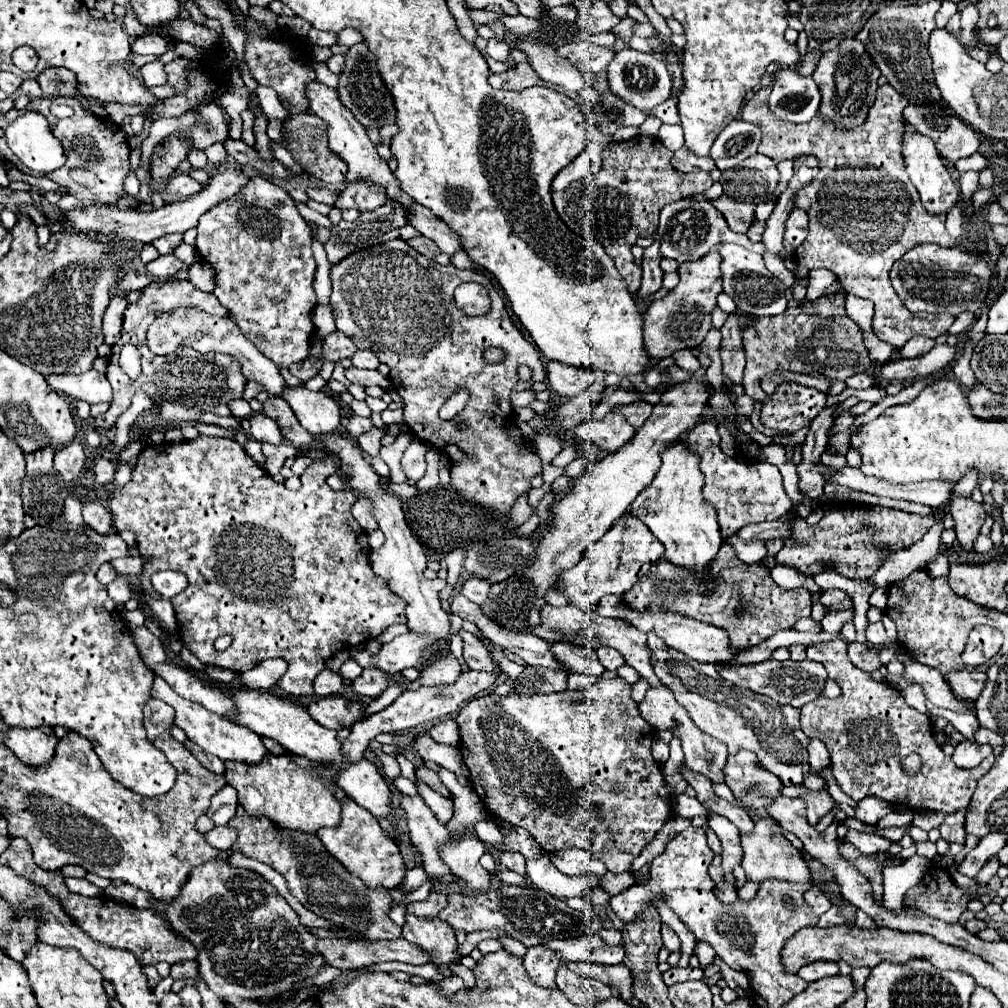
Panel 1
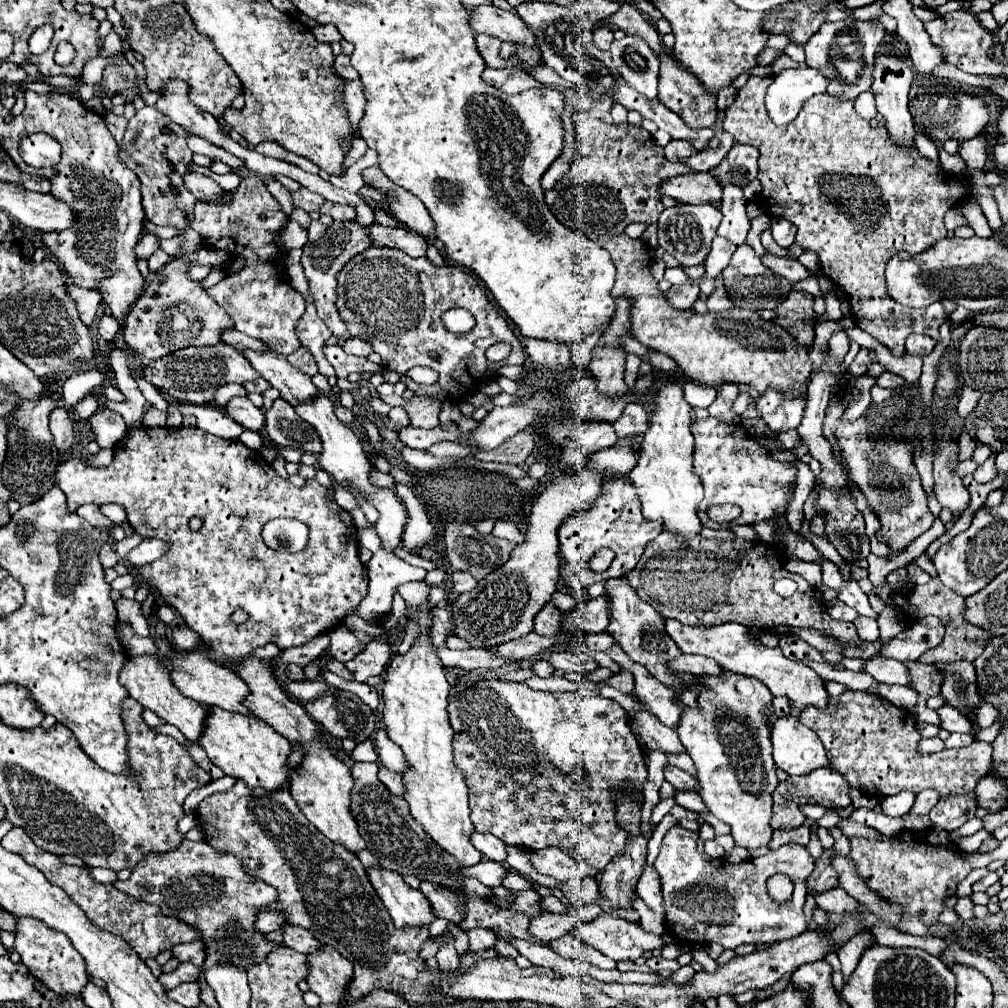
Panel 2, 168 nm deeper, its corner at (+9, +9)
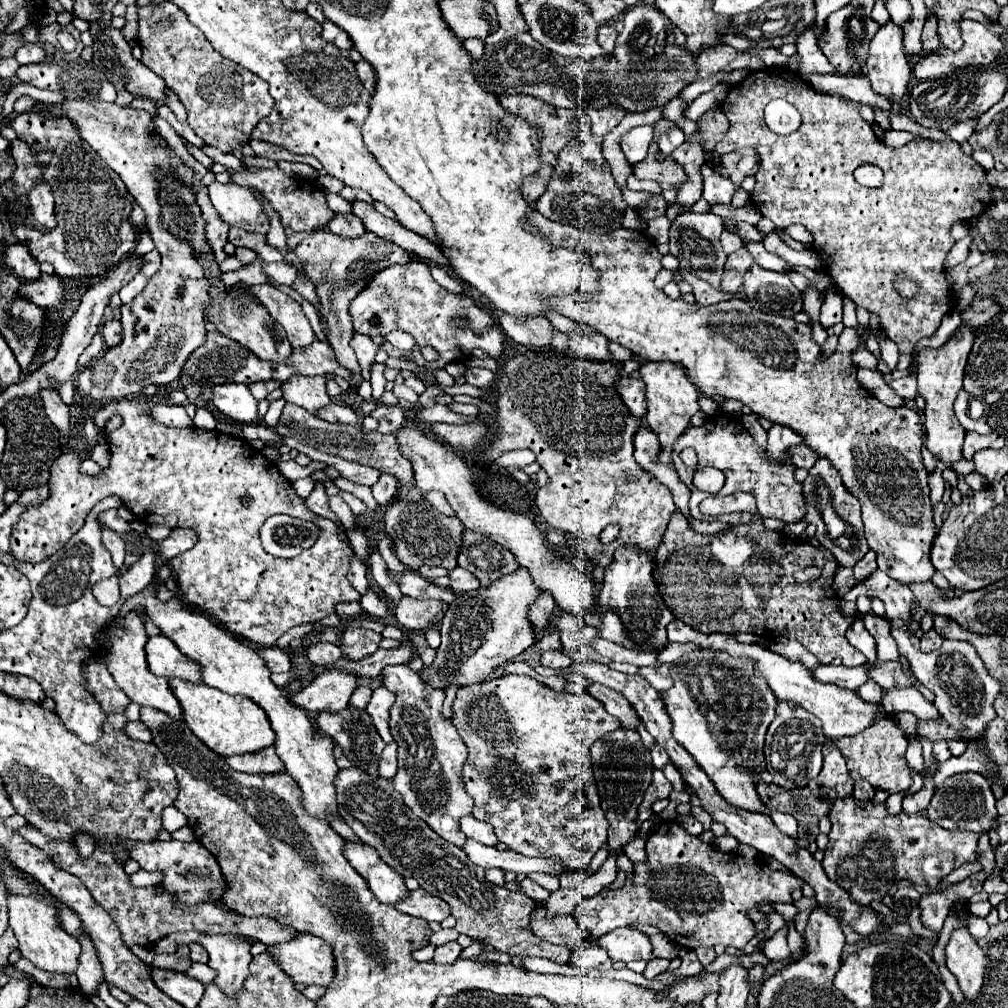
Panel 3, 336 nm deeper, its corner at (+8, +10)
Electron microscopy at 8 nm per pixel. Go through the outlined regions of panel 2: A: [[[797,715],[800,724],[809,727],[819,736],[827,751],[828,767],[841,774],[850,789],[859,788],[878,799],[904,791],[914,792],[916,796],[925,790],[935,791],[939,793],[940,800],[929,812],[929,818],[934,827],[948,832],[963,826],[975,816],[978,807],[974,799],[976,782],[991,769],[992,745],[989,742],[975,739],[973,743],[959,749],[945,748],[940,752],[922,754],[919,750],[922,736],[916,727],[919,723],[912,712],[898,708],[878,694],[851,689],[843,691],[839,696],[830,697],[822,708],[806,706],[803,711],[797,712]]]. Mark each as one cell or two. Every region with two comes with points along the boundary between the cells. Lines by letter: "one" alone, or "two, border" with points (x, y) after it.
A: two, border (973, 793), (959, 793), (940, 798)

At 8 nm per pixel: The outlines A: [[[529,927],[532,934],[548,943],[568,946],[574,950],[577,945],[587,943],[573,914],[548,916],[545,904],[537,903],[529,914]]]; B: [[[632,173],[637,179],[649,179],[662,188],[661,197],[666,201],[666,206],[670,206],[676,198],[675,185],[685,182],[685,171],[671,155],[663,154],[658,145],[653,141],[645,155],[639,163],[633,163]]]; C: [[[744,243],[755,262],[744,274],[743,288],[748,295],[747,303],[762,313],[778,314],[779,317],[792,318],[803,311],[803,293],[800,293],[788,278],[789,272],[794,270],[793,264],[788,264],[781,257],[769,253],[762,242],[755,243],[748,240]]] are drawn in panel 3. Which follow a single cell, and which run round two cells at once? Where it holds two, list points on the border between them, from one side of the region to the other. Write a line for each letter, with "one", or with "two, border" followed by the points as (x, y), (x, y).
A: one
B: one
C: two, border (755, 264), (757, 263), (764, 268), (787, 274)

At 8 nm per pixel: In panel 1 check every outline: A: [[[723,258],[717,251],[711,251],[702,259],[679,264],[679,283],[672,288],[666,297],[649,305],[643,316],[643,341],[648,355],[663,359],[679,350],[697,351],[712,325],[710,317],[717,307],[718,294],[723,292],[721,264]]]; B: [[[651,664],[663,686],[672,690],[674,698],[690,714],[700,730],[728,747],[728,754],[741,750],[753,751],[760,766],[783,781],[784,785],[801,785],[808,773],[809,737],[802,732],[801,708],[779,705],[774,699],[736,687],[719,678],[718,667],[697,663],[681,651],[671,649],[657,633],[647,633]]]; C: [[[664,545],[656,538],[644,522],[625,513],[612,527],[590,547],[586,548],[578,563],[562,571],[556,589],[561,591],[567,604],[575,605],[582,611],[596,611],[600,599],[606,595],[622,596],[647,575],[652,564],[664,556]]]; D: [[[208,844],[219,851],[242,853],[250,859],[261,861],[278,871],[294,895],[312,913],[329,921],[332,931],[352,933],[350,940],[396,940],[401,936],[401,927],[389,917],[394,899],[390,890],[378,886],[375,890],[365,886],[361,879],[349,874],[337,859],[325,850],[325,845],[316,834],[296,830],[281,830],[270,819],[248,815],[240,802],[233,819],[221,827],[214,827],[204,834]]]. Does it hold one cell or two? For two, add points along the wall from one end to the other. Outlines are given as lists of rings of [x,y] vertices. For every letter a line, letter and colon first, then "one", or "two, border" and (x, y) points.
A: one
B: one
C: one
D: two, border (227, 826), (231, 826), (236, 834), (231, 850)

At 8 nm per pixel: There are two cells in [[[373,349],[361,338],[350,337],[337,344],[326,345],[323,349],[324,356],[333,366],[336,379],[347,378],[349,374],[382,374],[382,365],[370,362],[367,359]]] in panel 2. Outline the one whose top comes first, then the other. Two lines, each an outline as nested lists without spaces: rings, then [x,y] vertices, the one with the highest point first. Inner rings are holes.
[[[350,337],[345,341],[341,341],[342,348],[346,354],[352,354],[352,356],[367,357],[372,354],[373,349],[361,338]]]
[[[341,342],[333,345],[326,345],[323,349],[324,356],[329,364],[333,366],[336,379],[347,378],[349,374],[382,374],[382,365],[370,362],[367,357],[352,356],[344,352]]]

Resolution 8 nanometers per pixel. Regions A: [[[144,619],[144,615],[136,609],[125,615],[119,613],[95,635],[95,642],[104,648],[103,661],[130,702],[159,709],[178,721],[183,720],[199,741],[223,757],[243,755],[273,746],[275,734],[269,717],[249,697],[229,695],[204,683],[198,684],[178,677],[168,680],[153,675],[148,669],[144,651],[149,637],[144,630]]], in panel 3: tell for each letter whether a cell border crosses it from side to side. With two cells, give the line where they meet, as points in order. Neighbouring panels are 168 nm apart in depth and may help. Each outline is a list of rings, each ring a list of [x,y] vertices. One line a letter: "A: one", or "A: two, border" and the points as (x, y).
A: two, border (169, 680), (169, 689), (181, 708), (183, 719)

